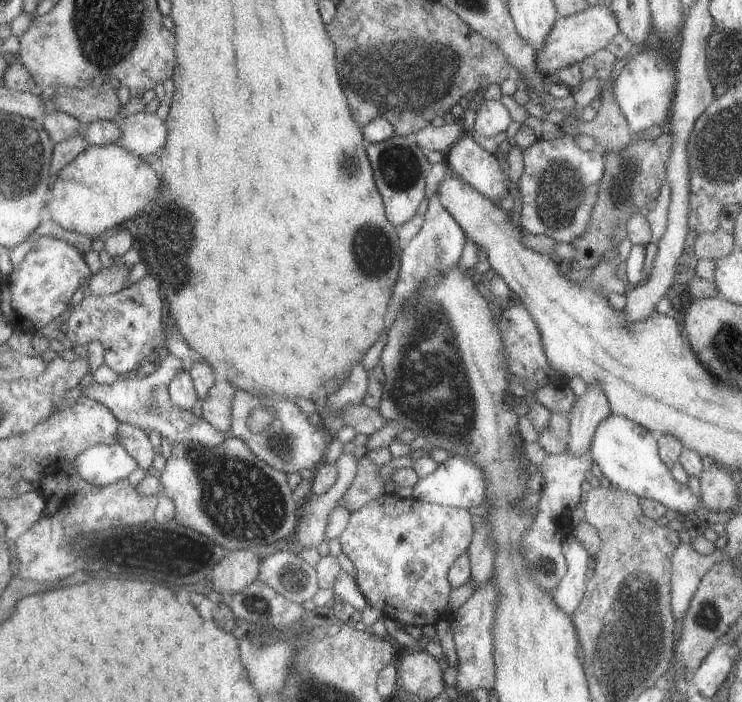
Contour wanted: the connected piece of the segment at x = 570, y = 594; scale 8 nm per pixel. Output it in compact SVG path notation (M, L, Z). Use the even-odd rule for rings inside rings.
M573 528L562 538L560 547L566 562L566 569L559 584L549 592L549 596L557 608L570 616L584 593L589 555L574 537Z

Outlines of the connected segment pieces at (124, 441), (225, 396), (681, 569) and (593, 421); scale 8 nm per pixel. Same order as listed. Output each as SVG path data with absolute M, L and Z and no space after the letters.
M119 423L115 431L115 438L117 444L121 445L137 463L138 468L145 472L150 470L154 452L149 439L147 439L147 432L127 423Z
M215 380L215 384L199 399L201 418L215 430L226 432L230 425L230 404L236 388L228 382Z
M679 543L670 556L670 599L672 617L682 618L689 601L700 585L703 574L723 559L722 550L714 549L710 555L700 555L690 544Z
M587 385L583 395L578 396L571 407L568 416L569 436L564 452L580 457L590 446L595 427L609 412L607 401L600 389Z

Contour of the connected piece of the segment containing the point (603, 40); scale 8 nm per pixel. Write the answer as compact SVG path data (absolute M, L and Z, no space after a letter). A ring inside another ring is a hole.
M589 5L581 12L555 19L553 26L545 35L541 48L535 53L536 70L551 80L552 75L562 68L571 66L587 58L590 54L604 46L618 32L616 19L613 18L609 5Z

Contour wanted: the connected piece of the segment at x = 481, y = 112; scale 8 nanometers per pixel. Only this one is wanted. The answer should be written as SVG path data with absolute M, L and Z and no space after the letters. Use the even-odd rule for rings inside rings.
M483 99L477 106L474 128L470 136L492 137L505 131L511 122L509 112L498 100Z

